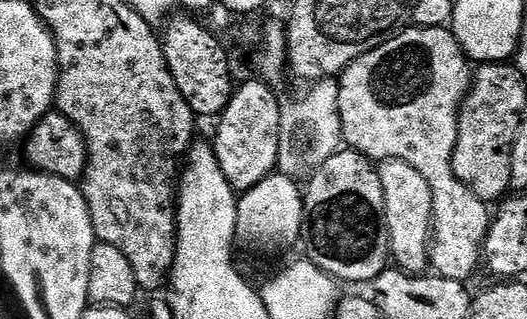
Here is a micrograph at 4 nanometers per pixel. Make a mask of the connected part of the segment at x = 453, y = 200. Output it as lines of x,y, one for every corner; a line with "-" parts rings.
405,27
396,35
390,37
389,40
383,42
382,45
375,47
370,53
364,53
362,57
355,59
340,73
337,107
337,116
341,120
341,136
348,148
354,149
357,153
362,153
364,157
369,158
374,163
390,161
391,159
399,159
403,163
411,163
411,167
415,167
415,171
419,171
419,175
423,175
423,179
427,179
427,187
431,187
431,195
433,196
432,236
435,240
429,246
429,263
432,272
443,279
455,279
463,282
468,282
470,280
469,276
476,271
477,265
479,269
479,266
482,264
485,240
489,234
489,222
491,220
490,206
486,202
481,201
479,195
475,195
475,191
463,187
463,183
459,183
459,179
453,170
453,152
457,142
457,116
461,110
462,101
469,94
470,84
471,62
466,57
465,52
461,50
461,44
457,42
456,37
453,36
448,28
418,29
416,27

